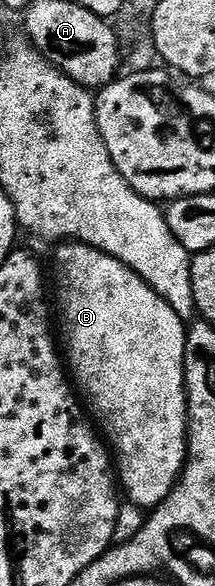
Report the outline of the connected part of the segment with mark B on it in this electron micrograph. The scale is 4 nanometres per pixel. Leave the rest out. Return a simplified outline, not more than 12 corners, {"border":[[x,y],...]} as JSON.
{"border":[[54,251],[64,355],[153,509],[186,465],[187,324],[128,265]]}

